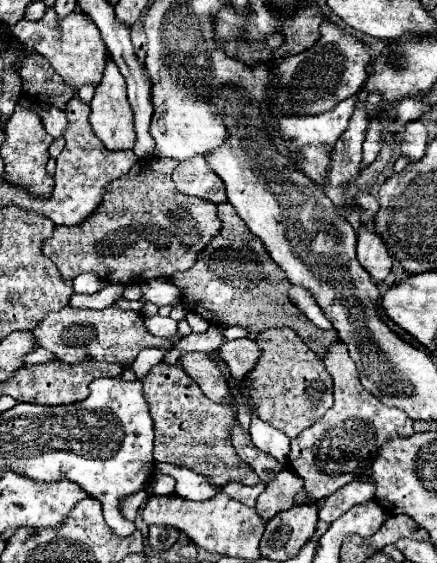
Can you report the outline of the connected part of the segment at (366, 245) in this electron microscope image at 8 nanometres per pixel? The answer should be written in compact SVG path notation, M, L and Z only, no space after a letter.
M370 222L358 228L358 260L376 282L382 282L390 274L392 258Z

